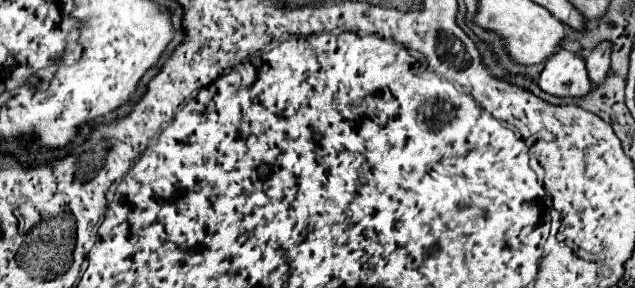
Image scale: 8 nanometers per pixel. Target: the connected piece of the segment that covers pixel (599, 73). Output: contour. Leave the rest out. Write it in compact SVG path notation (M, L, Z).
M602 41L596 45L596 49L586 57L586 69L592 83L602 83L608 69L610 69L610 53L614 49L614 43Z

